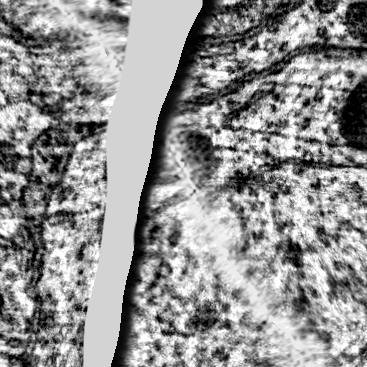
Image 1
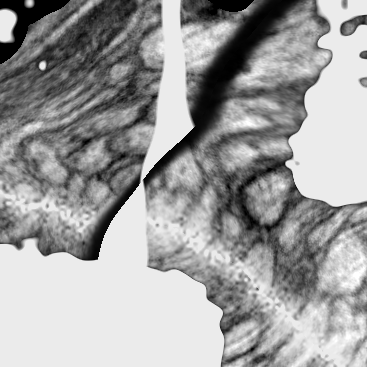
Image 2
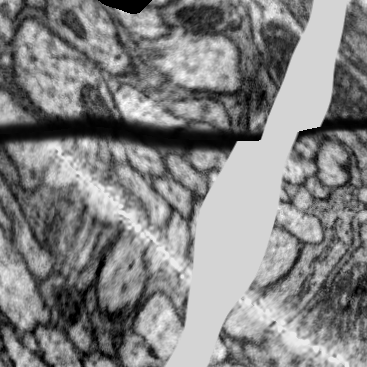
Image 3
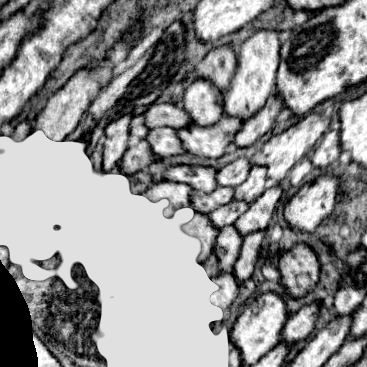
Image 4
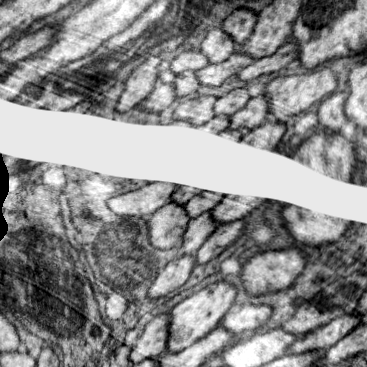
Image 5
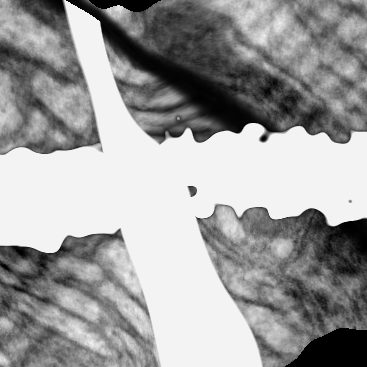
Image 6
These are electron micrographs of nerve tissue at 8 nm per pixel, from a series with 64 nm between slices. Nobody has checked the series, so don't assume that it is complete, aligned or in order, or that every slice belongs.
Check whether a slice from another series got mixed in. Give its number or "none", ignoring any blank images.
1

